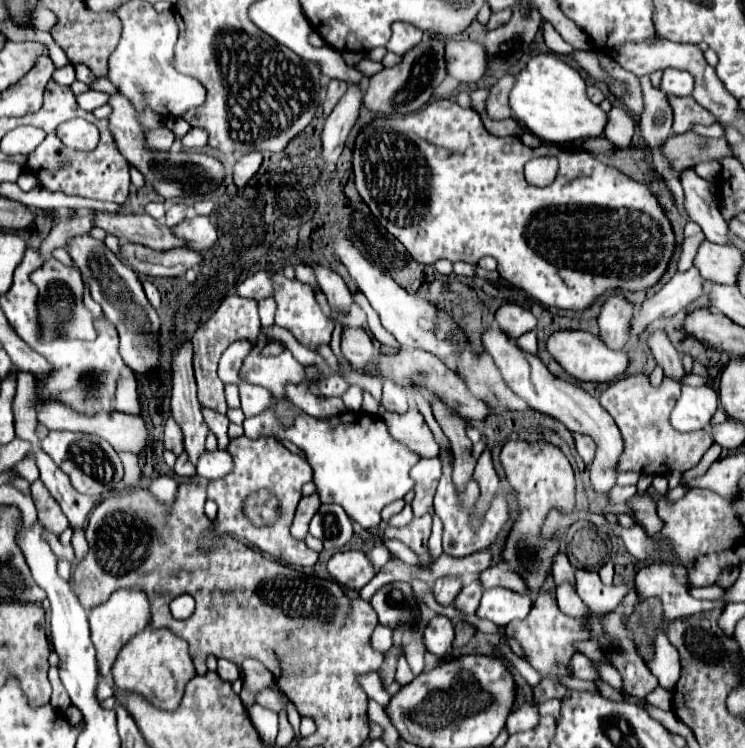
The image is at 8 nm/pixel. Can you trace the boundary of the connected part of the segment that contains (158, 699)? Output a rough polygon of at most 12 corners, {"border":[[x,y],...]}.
{"border":[[145,626],[123,646],[117,686],[175,710],[195,676],[189,646]]}

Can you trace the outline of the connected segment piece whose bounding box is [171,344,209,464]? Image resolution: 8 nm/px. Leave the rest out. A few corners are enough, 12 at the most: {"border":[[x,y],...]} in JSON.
{"border":[[191,346],[173,358],[171,416],[197,464],[205,450],[201,416],[191,366]]}

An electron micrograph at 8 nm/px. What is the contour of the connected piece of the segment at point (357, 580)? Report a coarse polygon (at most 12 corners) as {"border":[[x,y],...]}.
{"border":[[345,550],[327,562],[339,584],[361,590],[377,574],[361,550]]}

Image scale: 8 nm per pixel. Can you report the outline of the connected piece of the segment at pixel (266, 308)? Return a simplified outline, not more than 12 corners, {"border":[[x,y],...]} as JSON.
{"border":[[259,300],[261,324],[269,328],[275,316],[275,300]]}

